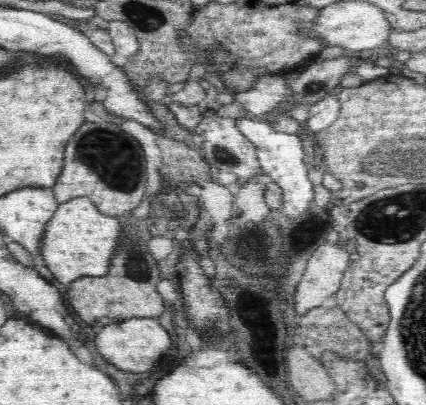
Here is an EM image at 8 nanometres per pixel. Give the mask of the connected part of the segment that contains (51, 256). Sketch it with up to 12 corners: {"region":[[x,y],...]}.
{"region":[[88,197],[59,204],[39,246],[57,284],[104,276],[122,226]]}

